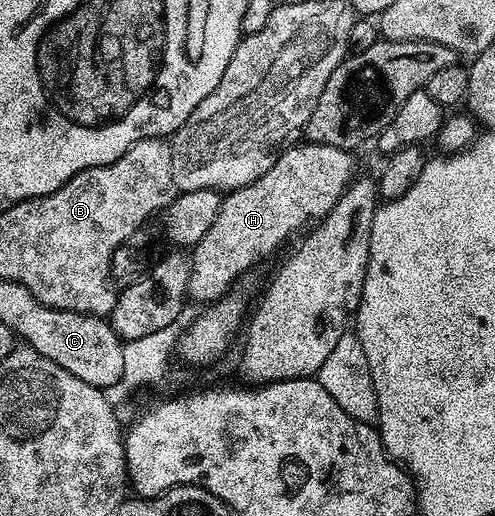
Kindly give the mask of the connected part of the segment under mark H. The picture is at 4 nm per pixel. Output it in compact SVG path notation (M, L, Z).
M301 143L294 145L287 153L282 153L273 158L271 167L260 175L252 183L248 183L239 189L231 189L223 196L222 206L216 215L216 223L200 239L198 245L193 246L192 260L190 262L190 278L187 291L191 298L202 303L213 303L222 300L231 292L230 289L261 257L270 257L301 225L309 226L319 219L326 217L335 203L341 197L342 192L351 185L354 173L354 161L345 149L328 147L327 145L315 145L313 143Z

